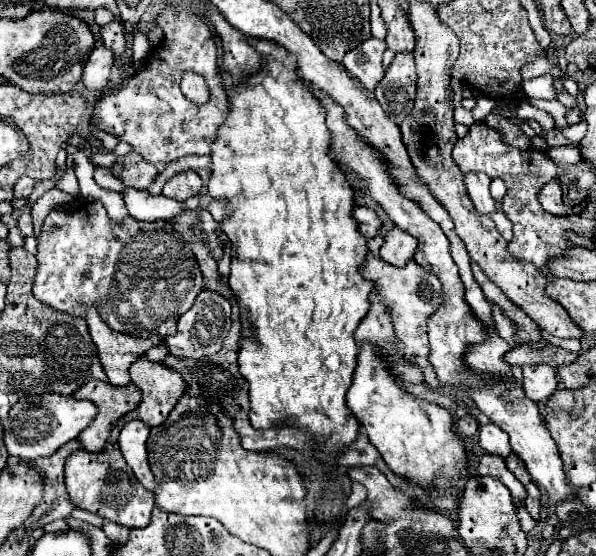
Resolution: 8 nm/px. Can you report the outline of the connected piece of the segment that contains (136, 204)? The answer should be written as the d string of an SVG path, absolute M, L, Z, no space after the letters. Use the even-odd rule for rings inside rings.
M126 188L120 194L130 216L134 216L136 220L146 220L146 222L168 220L184 210L184 202L178 202L166 196L152 196L146 190Z

